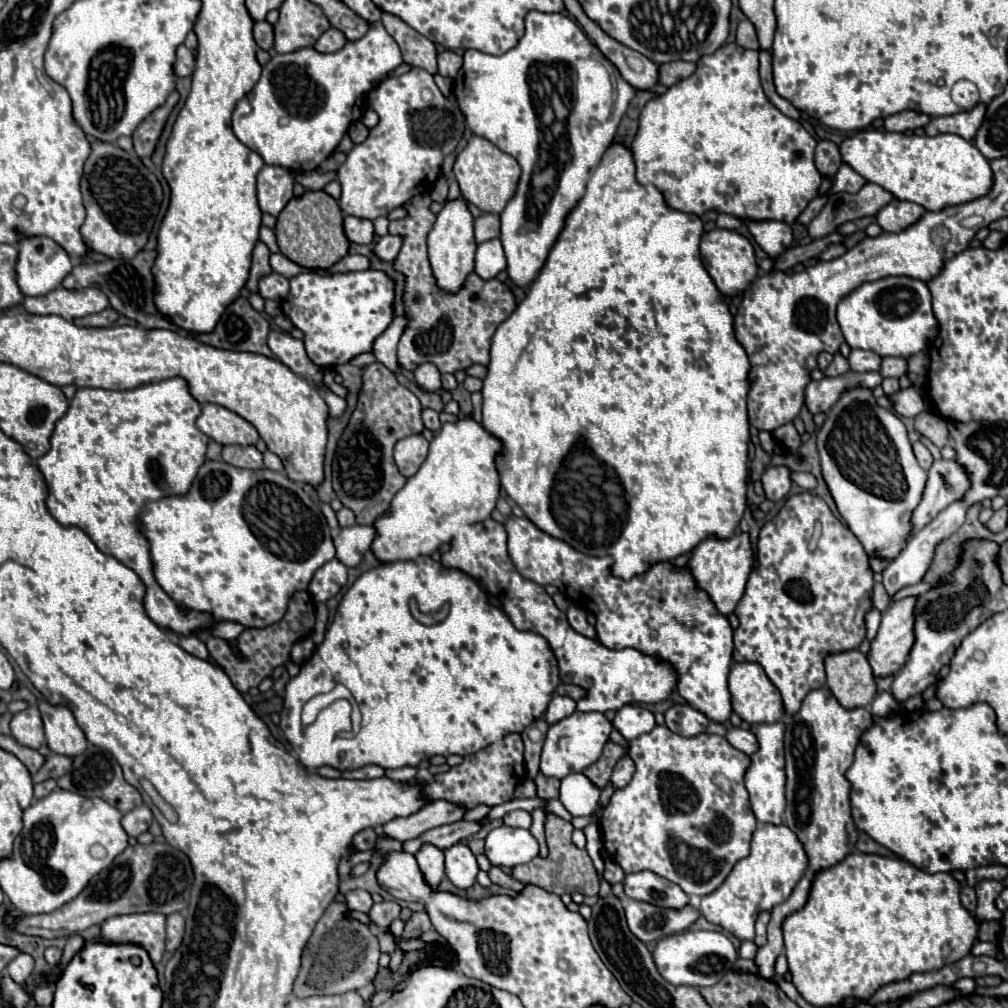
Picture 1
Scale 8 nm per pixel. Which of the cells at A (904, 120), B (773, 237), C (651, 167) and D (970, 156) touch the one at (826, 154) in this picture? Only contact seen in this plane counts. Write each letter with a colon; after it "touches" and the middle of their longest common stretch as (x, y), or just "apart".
A: apart
B: apart
C: touches (814, 162)
D: touches (840, 153)

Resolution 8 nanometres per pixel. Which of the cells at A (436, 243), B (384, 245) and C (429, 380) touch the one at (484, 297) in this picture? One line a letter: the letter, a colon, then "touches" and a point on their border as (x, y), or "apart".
A: touches (432, 270)
B: touches (402, 242)
C: touches (430, 363)

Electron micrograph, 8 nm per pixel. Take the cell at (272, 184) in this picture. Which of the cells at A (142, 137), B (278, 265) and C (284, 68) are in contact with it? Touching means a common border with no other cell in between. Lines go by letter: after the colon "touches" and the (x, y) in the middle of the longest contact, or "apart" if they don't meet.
A: apart
B: apart
C: touches (281, 166)

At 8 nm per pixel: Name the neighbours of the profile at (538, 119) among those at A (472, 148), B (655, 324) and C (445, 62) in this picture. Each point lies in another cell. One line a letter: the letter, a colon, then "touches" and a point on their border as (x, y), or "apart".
A: touches (512, 157)
B: touches (568, 213)
C: touches (461, 65)

